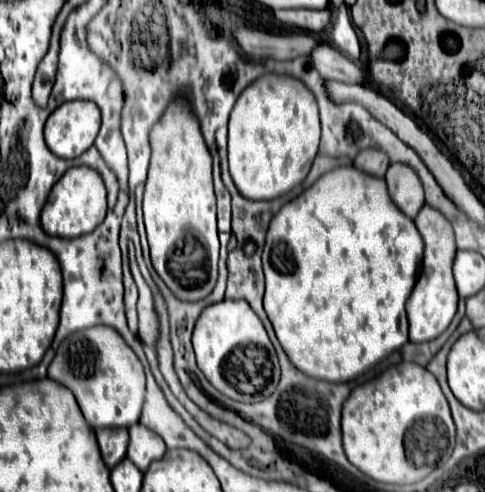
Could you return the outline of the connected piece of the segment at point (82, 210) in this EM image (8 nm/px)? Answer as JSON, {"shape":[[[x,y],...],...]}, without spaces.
{"shape":[[[71,167],[51,189],[41,211],[41,227],[47,235],[73,239],[91,233],[107,213],[107,191],[97,171],[91,167]]]}

